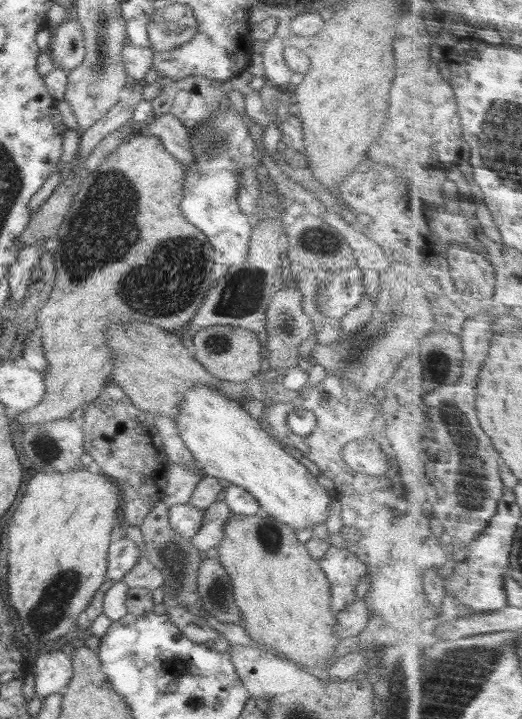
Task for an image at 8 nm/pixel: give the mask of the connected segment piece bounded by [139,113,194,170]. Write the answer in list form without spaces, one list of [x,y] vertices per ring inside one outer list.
[[[173,114],[155,116],[139,130],[150,136],[157,136],[164,148],[179,160],[186,170],[191,162],[194,162],[190,131]]]

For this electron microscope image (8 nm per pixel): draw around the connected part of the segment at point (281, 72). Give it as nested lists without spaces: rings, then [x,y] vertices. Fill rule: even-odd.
[[[276,35],[265,40],[262,50],[262,62],[265,68],[265,79],[278,89],[285,89],[291,83],[294,72],[286,64],[283,57],[285,43]]]

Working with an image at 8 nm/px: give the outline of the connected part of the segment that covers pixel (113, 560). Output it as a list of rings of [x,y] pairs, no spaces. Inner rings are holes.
[[[130,538],[111,541],[108,549],[107,578],[118,583],[139,562],[139,546]]]

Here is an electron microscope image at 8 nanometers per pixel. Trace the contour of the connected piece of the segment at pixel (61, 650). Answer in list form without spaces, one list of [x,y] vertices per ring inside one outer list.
[[[58,646],[35,654],[32,673],[37,696],[44,700],[49,694],[61,693],[73,675],[69,648]]]

